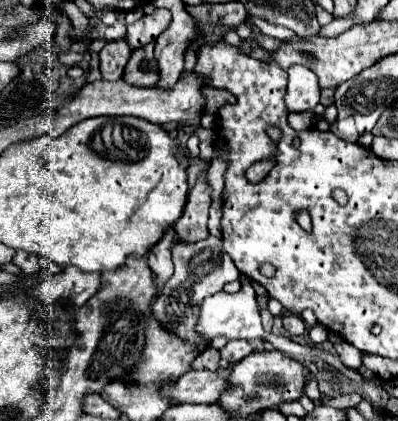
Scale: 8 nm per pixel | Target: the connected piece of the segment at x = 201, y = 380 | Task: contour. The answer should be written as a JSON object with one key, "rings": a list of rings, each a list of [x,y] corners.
{"rings":[[[192,370],[184,374],[172,388],[166,388],[164,394],[170,396],[174,404],[202,404],[216,402],[226,386],[228,378],[218,372]]]}

